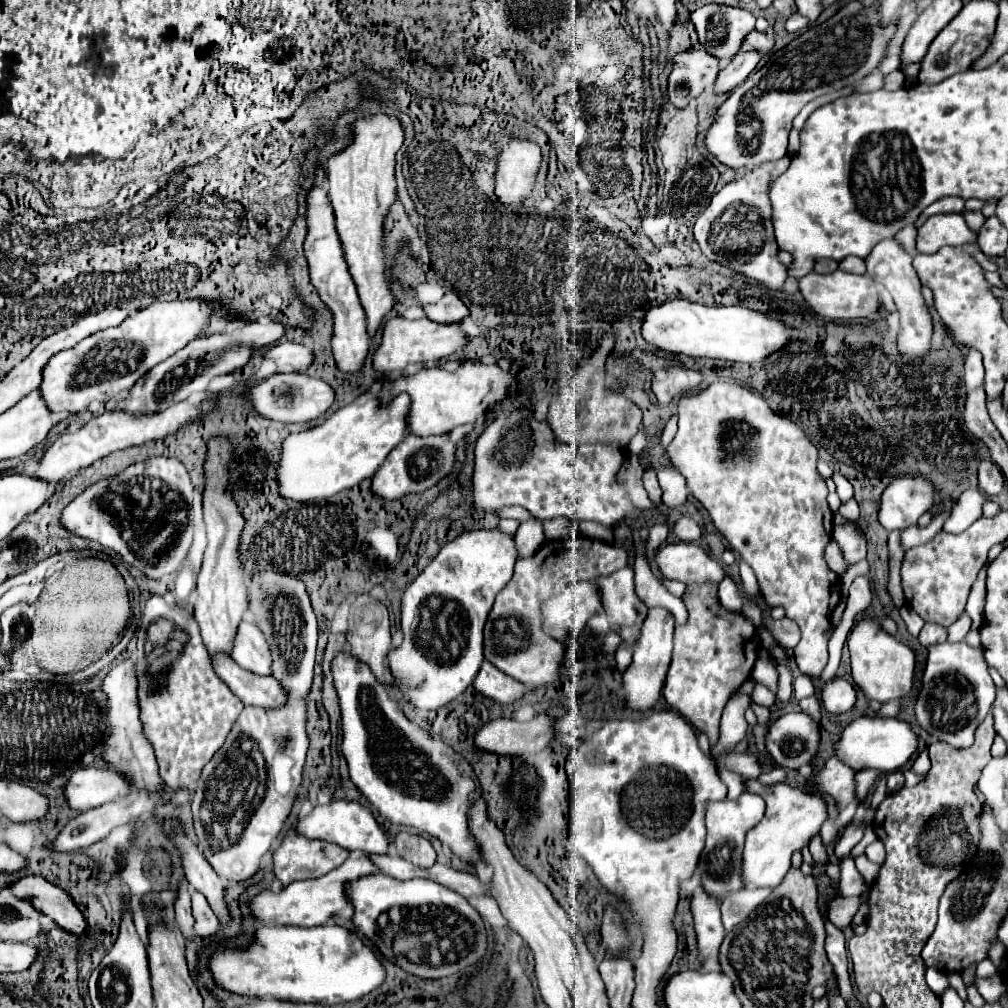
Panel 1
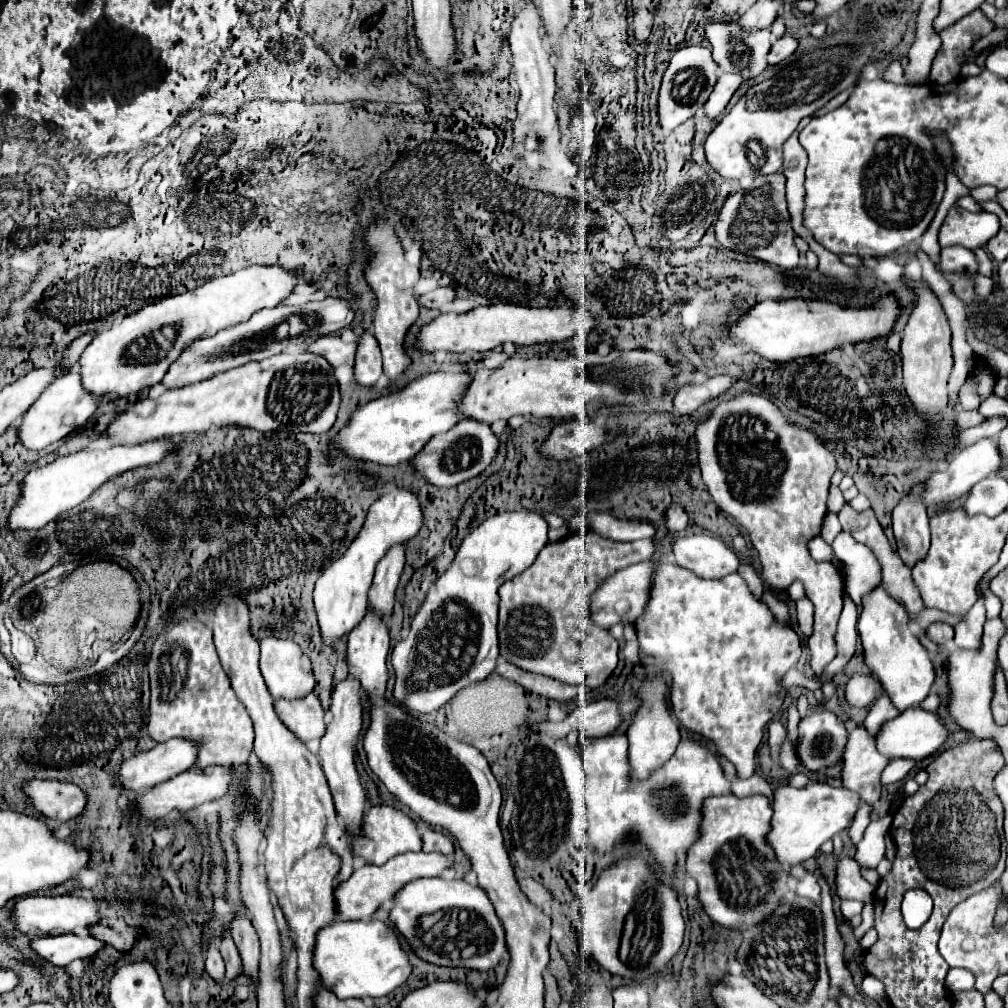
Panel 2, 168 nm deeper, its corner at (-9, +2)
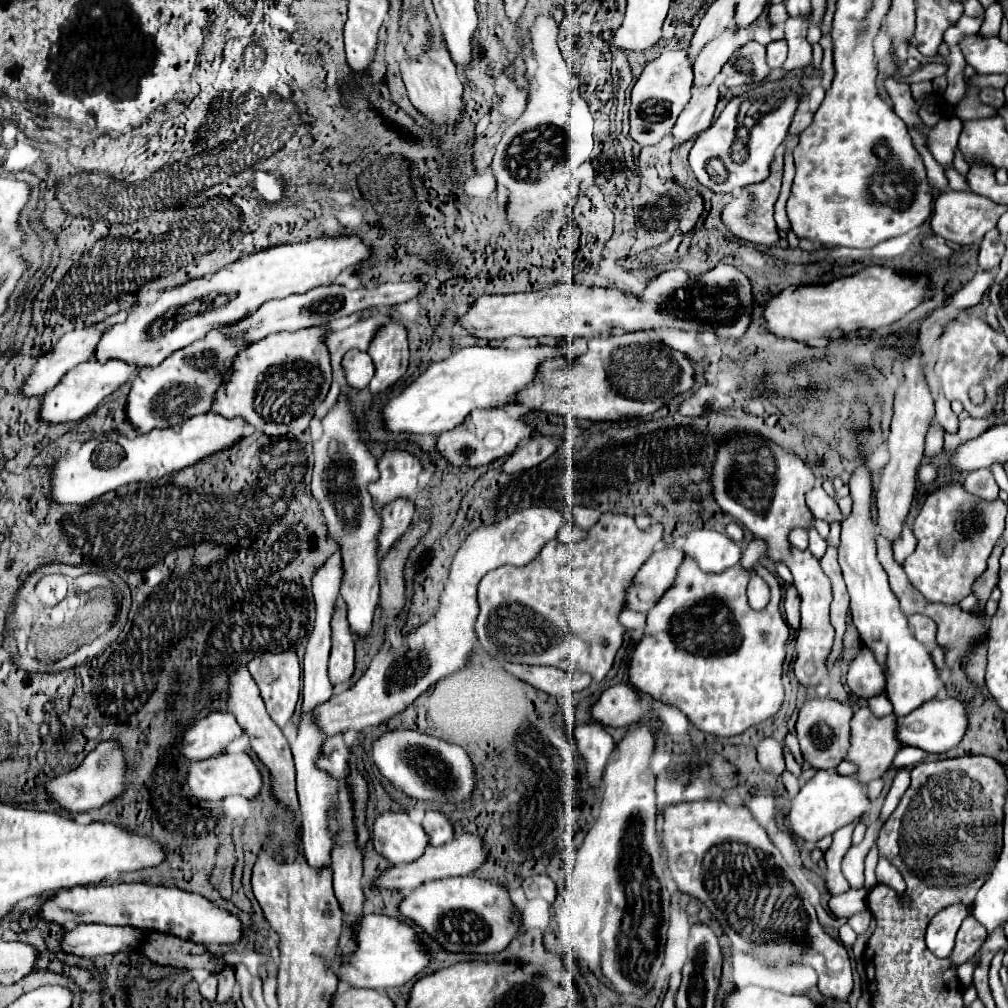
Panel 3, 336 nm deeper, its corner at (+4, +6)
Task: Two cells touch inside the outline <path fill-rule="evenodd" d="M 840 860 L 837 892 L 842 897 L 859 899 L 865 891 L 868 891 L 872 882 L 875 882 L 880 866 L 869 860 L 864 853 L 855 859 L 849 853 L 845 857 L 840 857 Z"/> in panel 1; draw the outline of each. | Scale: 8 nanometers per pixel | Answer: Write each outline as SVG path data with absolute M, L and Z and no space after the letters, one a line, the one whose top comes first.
M851 853L845 857L840 857L838 868L840 869L840 878L838 880L837 892L842 897L852 897L859 899L869 886L865 877L857 870L854 858Z
M864 853L857 856L854 861L857 870L859 870L860 874L865 877L868 886L872 885L872 882L875 882L877 875L879 874L880 866L869 860Z

